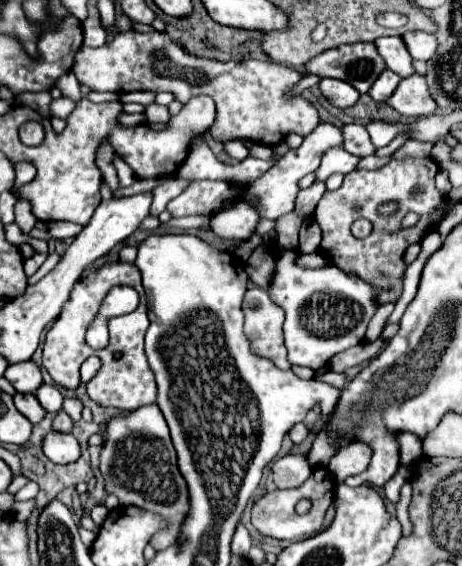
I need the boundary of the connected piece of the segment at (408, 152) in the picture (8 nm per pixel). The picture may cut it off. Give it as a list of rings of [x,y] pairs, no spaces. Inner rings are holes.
[[[406,141],[402,147],[394,151],[394,159],[404,159],[404,157],[428,157],[432,149],[432,143],[422,143],[422,141]]]

